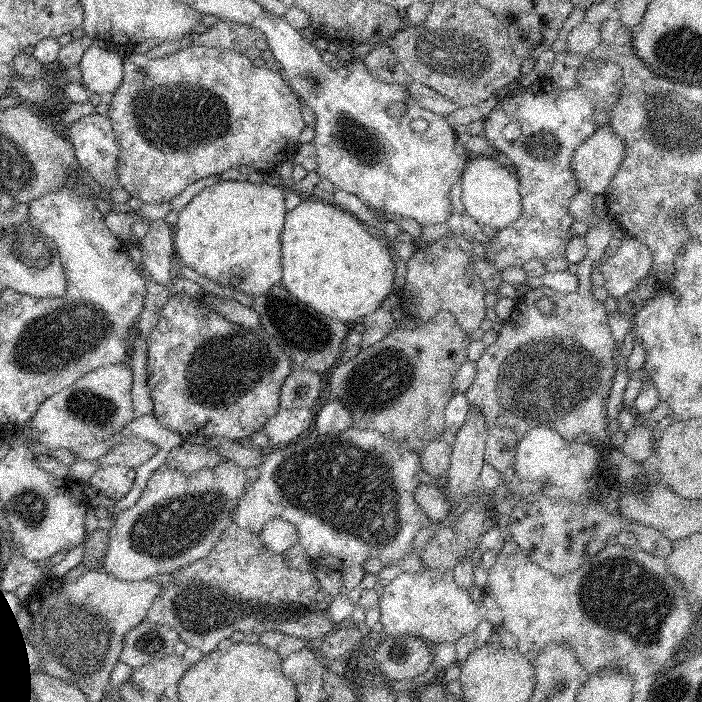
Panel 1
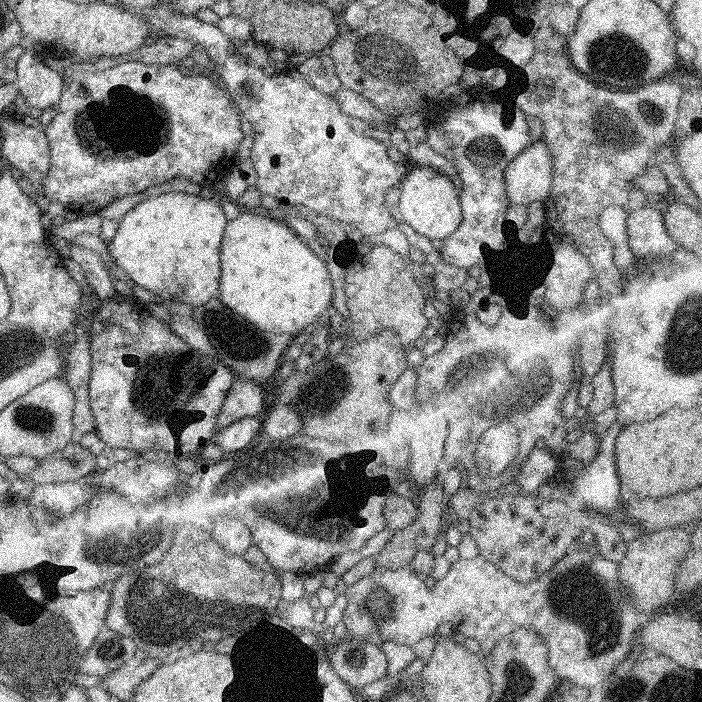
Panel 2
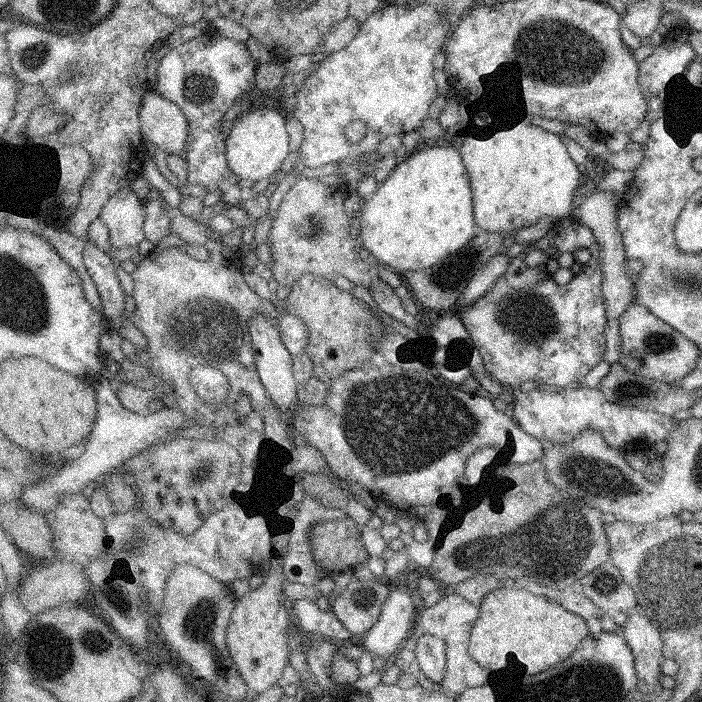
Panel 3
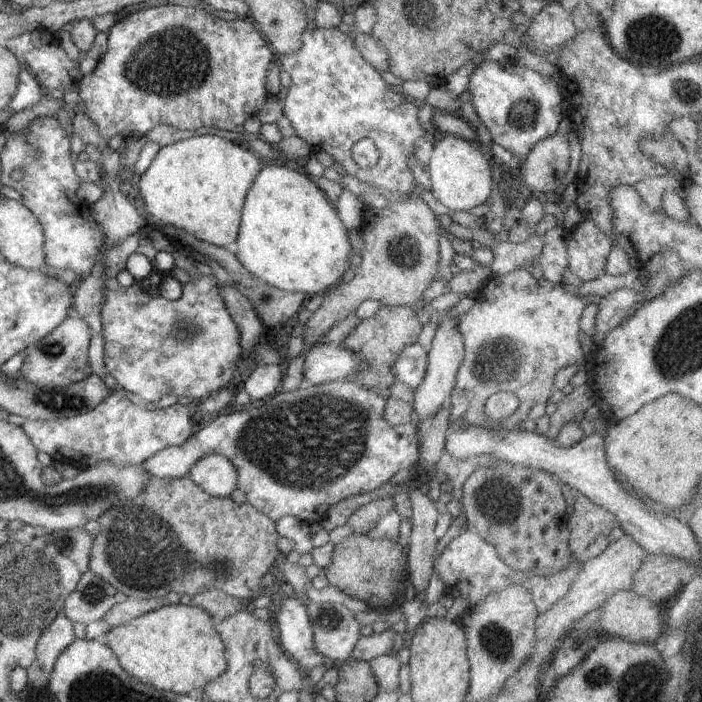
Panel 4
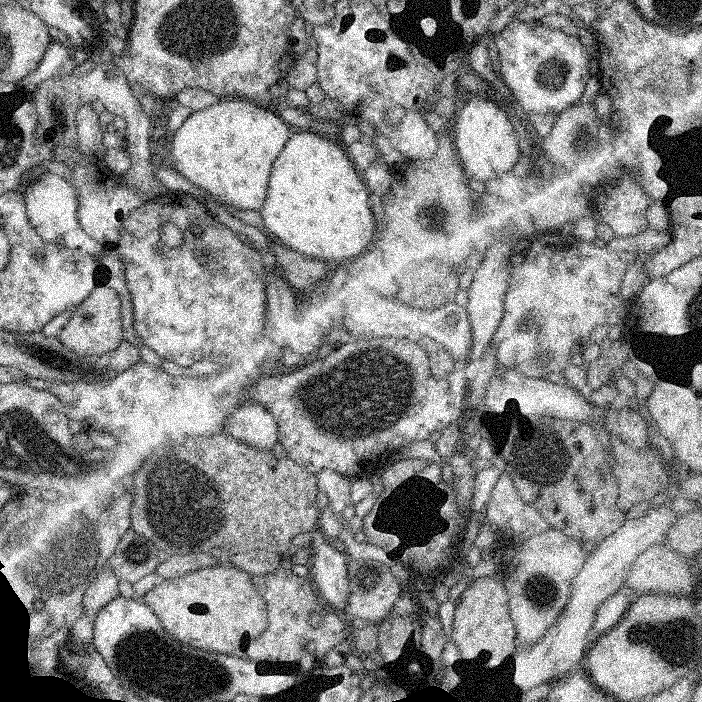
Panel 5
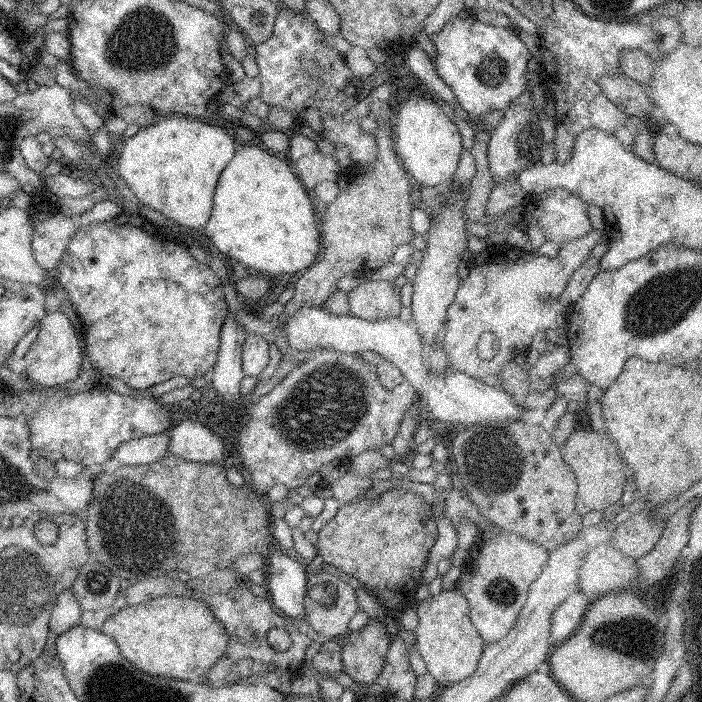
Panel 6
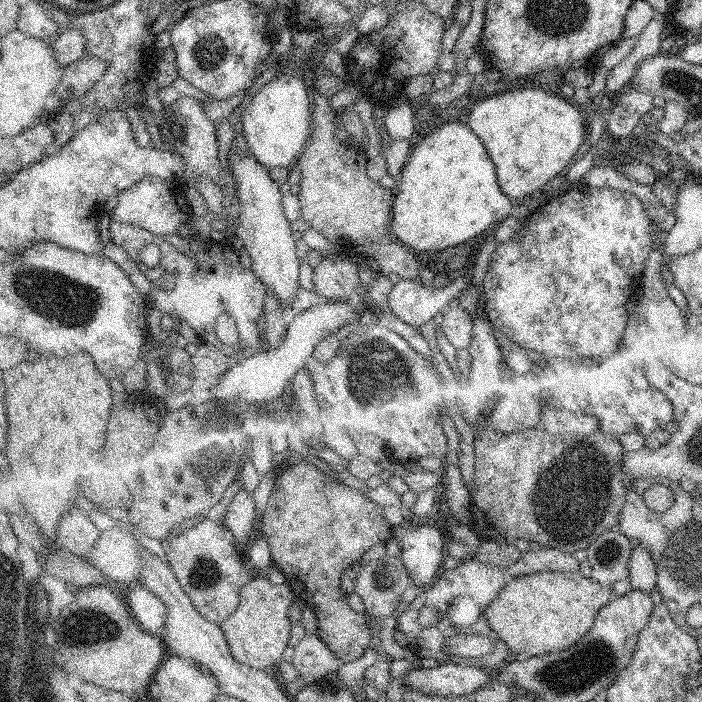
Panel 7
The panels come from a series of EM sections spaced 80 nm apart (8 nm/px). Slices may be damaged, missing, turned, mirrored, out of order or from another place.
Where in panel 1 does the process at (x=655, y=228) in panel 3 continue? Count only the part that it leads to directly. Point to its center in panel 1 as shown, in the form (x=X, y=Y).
(x=44, y=345)

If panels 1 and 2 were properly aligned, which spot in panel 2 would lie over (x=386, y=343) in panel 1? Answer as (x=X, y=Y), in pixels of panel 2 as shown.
(x=327, y=354)

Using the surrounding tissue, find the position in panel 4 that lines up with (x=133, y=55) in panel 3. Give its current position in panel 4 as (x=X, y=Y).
(x=589, y=88)

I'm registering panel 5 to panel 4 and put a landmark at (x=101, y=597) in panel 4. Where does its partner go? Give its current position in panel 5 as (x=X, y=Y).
(x=144, y=558)

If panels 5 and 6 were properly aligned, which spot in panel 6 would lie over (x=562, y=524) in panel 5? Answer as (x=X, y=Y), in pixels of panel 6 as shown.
(x=519, y=530)

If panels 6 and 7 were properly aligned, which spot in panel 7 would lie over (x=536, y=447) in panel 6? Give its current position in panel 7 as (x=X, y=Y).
(x=181, y=436)

